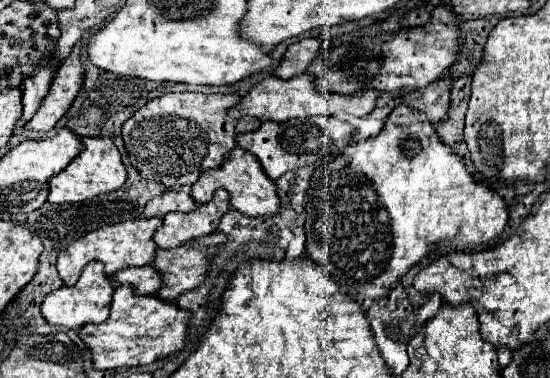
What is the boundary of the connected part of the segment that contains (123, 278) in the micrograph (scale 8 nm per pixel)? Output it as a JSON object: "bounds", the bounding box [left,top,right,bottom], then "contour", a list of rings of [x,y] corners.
{"bounds":[113,266,161,294],"contour":[[[155,266],[119,270],[113,280],[119,284],[131,284],[135,294],[155,294],[161,288],[161,274],[155,270]]]}

